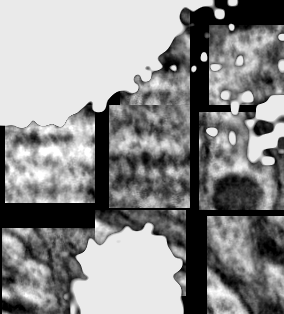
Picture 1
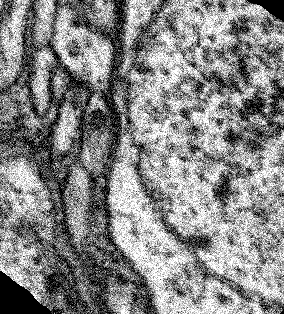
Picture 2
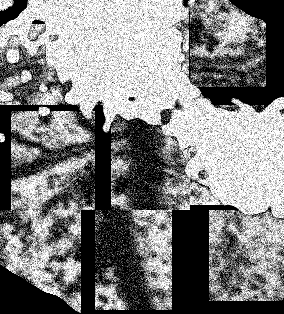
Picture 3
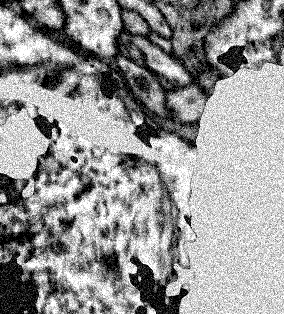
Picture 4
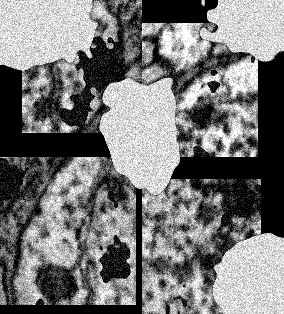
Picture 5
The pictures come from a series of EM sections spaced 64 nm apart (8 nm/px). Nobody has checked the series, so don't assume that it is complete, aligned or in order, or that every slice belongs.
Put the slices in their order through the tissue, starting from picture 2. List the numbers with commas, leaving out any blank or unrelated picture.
2, 4, 3, 5, 1

